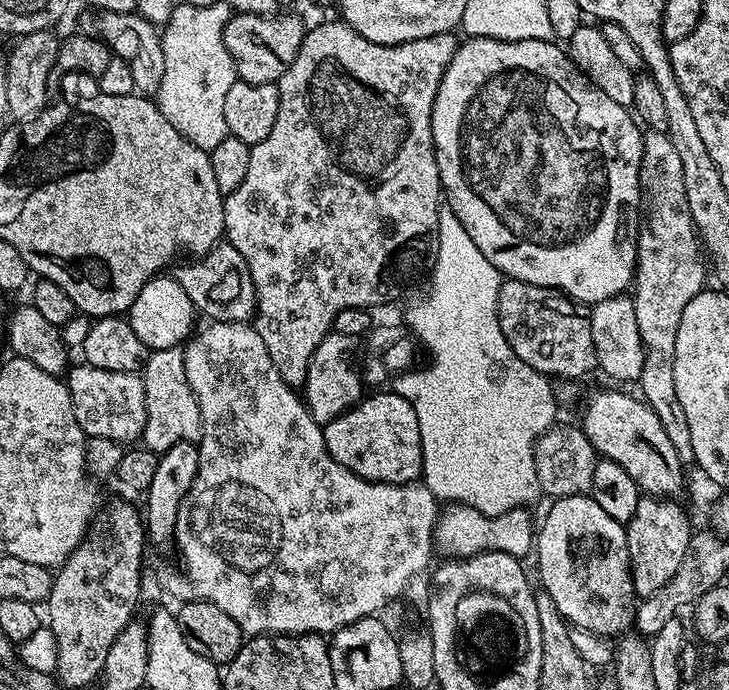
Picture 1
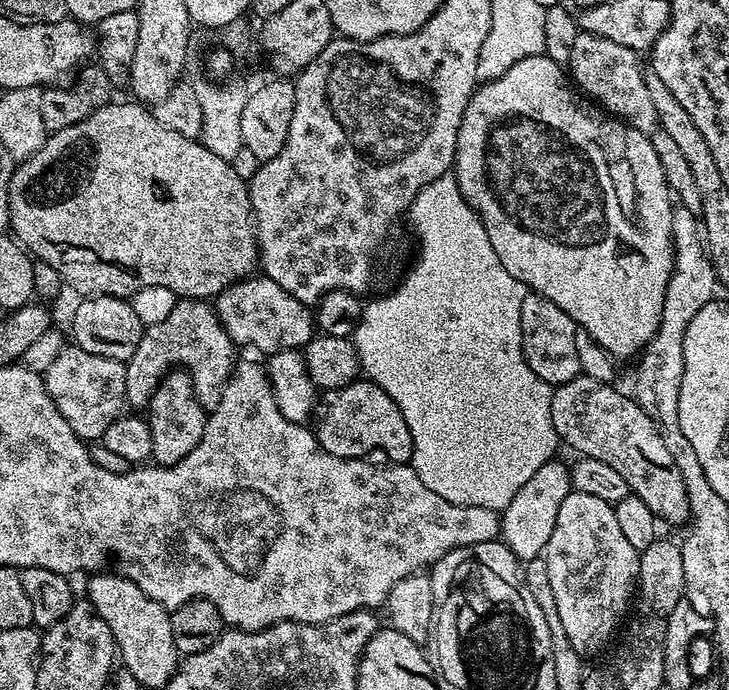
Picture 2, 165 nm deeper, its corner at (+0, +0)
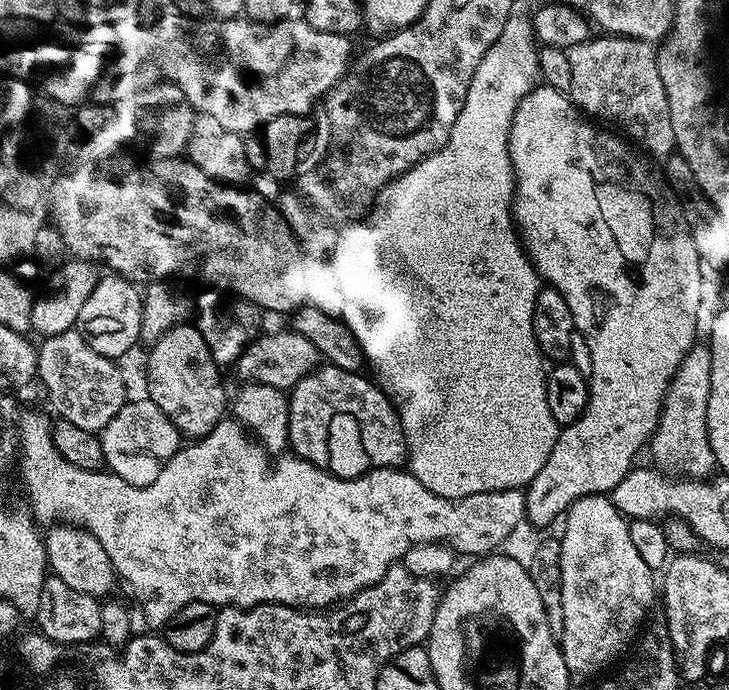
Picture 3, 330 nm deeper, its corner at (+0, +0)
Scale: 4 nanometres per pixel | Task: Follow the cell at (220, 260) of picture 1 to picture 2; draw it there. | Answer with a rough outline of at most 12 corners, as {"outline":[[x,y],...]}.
{"outline":[[263,274],[222,290],[214,307],[233,344],[303,349],[313,309]]}

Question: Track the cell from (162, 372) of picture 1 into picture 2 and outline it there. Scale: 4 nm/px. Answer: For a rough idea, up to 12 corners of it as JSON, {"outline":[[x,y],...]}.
{"outline":[[180,298],[124,364],[126,404],[147,409],[180,369],[205,413],[237,363],[208,300]]}

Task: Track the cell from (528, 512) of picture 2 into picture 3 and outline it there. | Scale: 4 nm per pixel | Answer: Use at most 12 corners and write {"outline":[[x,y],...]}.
{"outline":[[569,93],[508,131],[512,218],[590,346],[524,492],[611,494],[697,341],[704,276],[663,175]]}

